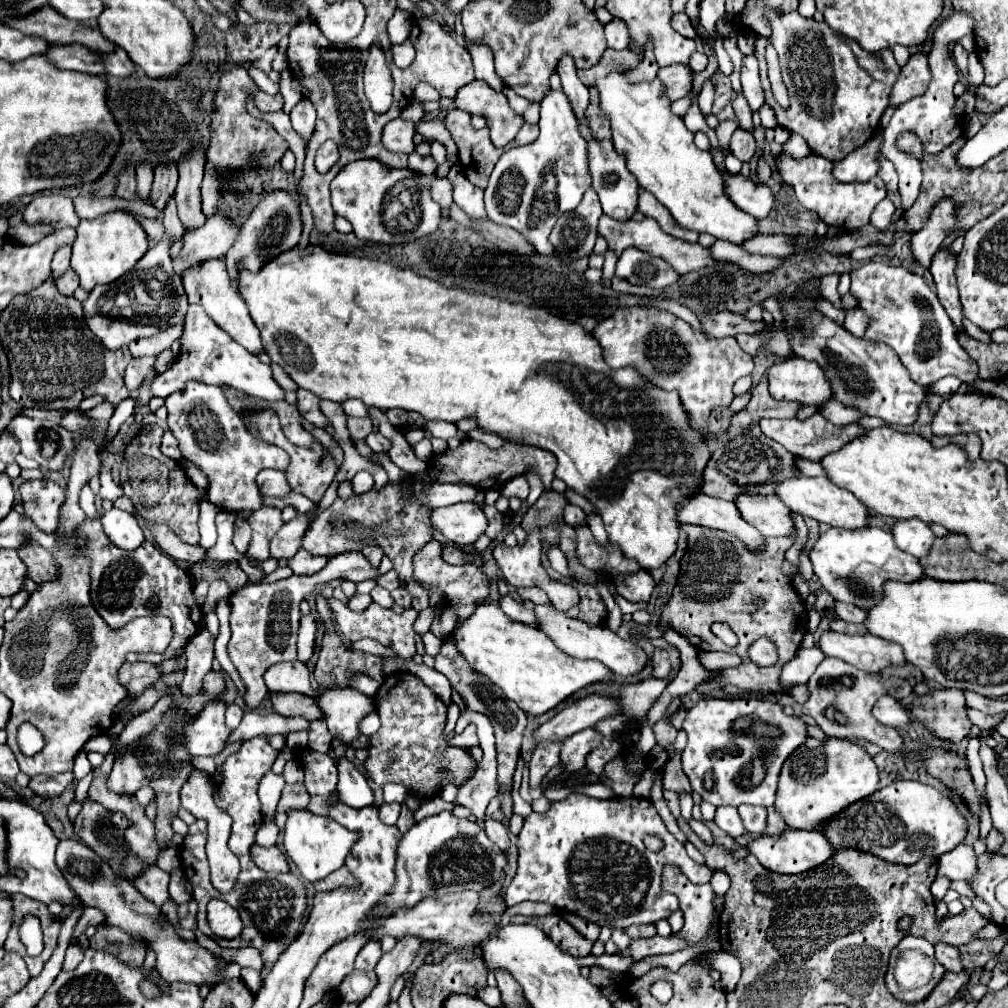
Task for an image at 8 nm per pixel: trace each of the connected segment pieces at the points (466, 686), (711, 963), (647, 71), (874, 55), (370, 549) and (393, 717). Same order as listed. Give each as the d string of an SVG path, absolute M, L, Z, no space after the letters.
M450 638L444 640L442 644L442 650L440 654L436 656L436 664L434 668L438 672L442 672L452 688L462 696L462 700L466 702L466 706L470 710L476 710L476 712L482 712L490 718L490 722L494 724L494 732L496 732L496 752L498 752L498 780L502 784L500 788L500 794L502 796L502 810L506 816L512 814L512 796L510 796L510 786L512 786L512 776L514 776L514 770L516 770L516 758L518 758L518 752L520 752L520 744L522 744L522 734L524 734L524 728L526 728L526 714L514 704L510 702L498 688L494 688L494 684L490 684L488 680L484 680L484 676L478 676L478 672L474 672L466 660L462 660L462 656L458 654L458 650L454 648L454 642Z
M718 950L718 952L712 952L706 960L702 960L702 964L710 970L718 970L722 974L722 988L724 992L732 992L740 980L740 974L742 974L742 968L740 968L740 962L738 958L734 958L730 952L726 950Z
M648 40L644 44L644 60L640 62L638 68L630 72L630 80L652 80L658 74L658 64L654 60L654 42Z
M768 12L766 18L772 26L772 36L766 38L766 44L772 44L778 52L790 106L782 108L772 96L766 74L764 46L756 48L756 58L760 64L766 104L774 108L778 124L800 134L814 154L830 162L844 160L852 150L878 132L880 118L890 104L890 92L900 76L900 66L890 50L866 52L854 40L830 30L826 22L816 22L812 18L806 20L798 12Z
M368 544L368 546L364 546L364 548L362 548L362 554L364 554L374 566L378 566L380 560L382 560L382 556L384 556L382 548L376 546L376 544Z
M410 672L390 674L384 678L384 686L380 686L376 692L374 704L382 726L370 738L372 748L368 748L370 756L364 766L378 786L384 786L386 782L398 782L404 784L410 794L430 800L440 794L442 786L446 784L438 776L442 768L450 770L456 784L464 782L472 774L476 764L470 754L464 748L450 746L442 736L446 726L446 706L418 676Z

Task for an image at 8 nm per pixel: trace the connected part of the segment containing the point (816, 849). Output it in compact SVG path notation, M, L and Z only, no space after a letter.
M786 828L778 838L762 834L760 838L754 838L746 848L748 848L748 852L752 856L758 858L758 862L764 868L768 868L770 872L776 872L776 874L800 874L800 872L806 872L806 870L810 870L814 866L820 866L822 862L826 862L834 854L828 840L820 832L794 830L794 828Z

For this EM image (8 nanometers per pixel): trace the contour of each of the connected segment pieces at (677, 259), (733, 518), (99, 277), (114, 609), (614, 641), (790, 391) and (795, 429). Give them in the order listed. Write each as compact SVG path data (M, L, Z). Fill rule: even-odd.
M602 216L600 218L600 224L598 224L598 234L608 242L608 250L612 250L616 256L620 256L626 248L632 246L632 248L638 248L642 252L648 252L652 256L658 256L658 258L666 260L678 274L686 274L686 272L692 272L692 270L698 270L698 268L716 264L710 258L710 250L708 248L702 248L700 244L690 244L690 242L678 240L678 238L662 232L658 228L658 222L654 222L650 218L644 218L640 222L636 222L636 220L618 222L618 220L612 220L608 216Z
M706 494L688 496L678 508L678 522L726 530L742 538L742 542L752 550L764 548L764 538L758 534L758 530L742 520L734 502L722 498L710 498Z
M108 212L94 220L82 220L78 224L78 236L72 244L70 266L80 278L84 290L92 290L98 284L110 284L126 274L148 250L148 238L142 226L126 212Z
M86 520L86 524L82 528L86 528L86 540L90 540L90 556L94 556L92 568L90 568L90 576L92 576L90 594L92 594L94 608L98 610L98 614L102 614L104 620L108 624L112 624L112 628L120 628L120 626L128 624L132 618L138 618L138 616L156 616L156 614L168 616L172 620L172 624L174 624L174 638L172 638L170 648L168 648L170 654L168 652L166 654L130 654L126 660L128 662L154 662L154 664L160 664L166 658L184 654L186 644L202 630L202 618L204 618L202 608L200 608L200 604L196 602L196 596L194 596L194 578L192 578L192 574L188 570L178 568L150 540L144 540L142 546L138 546L136 550L124 550L124 548L116 546L104 534L104 528L102 528L102 524L98 520L94 520L94 522Z
M552 604L536 606L534 612L536 612L536 618L538 618L538 630L542 630L562 652L566 652L566 654L570 654L574 658L600 660L604 666L608 666L612 672L616 672L620 676L632 676L632 674L640 672L644 668L644 664L646 664L644 650L638 644L634 644L632 640L620 638L606 624L590 626L590 624L578 620L578 618L568 618L566 612L558 610Z
M802 356L774 362L766 368L768 392L776 400L796 400L800 404L822 406L832 398L830 382L820 366Z
M816 412L814 416L810 416L806 420L798 420L798 418L792 418L792 420L762 418L758 424L762 428L762 434L766 434L768 438L780 442L788 452L792 452L796 456L802 456L802 458L808 458L808 460L816 460L816 462L820 462L820 456L826 456L830 452L836 452L842 444L850 442L850 438L860 436L860 432L864 432L864 428L860 428L858 424L836 428L820 412Z

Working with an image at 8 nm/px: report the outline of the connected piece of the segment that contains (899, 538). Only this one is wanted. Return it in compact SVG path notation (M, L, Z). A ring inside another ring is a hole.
M910 518L910 520L896 520L896 524L892 526L892 536L894 542L900 550L922 558L926 556L926 552L930 550L930 544L934 540L932 530L928 528L926 522L918 520L918 518Z

